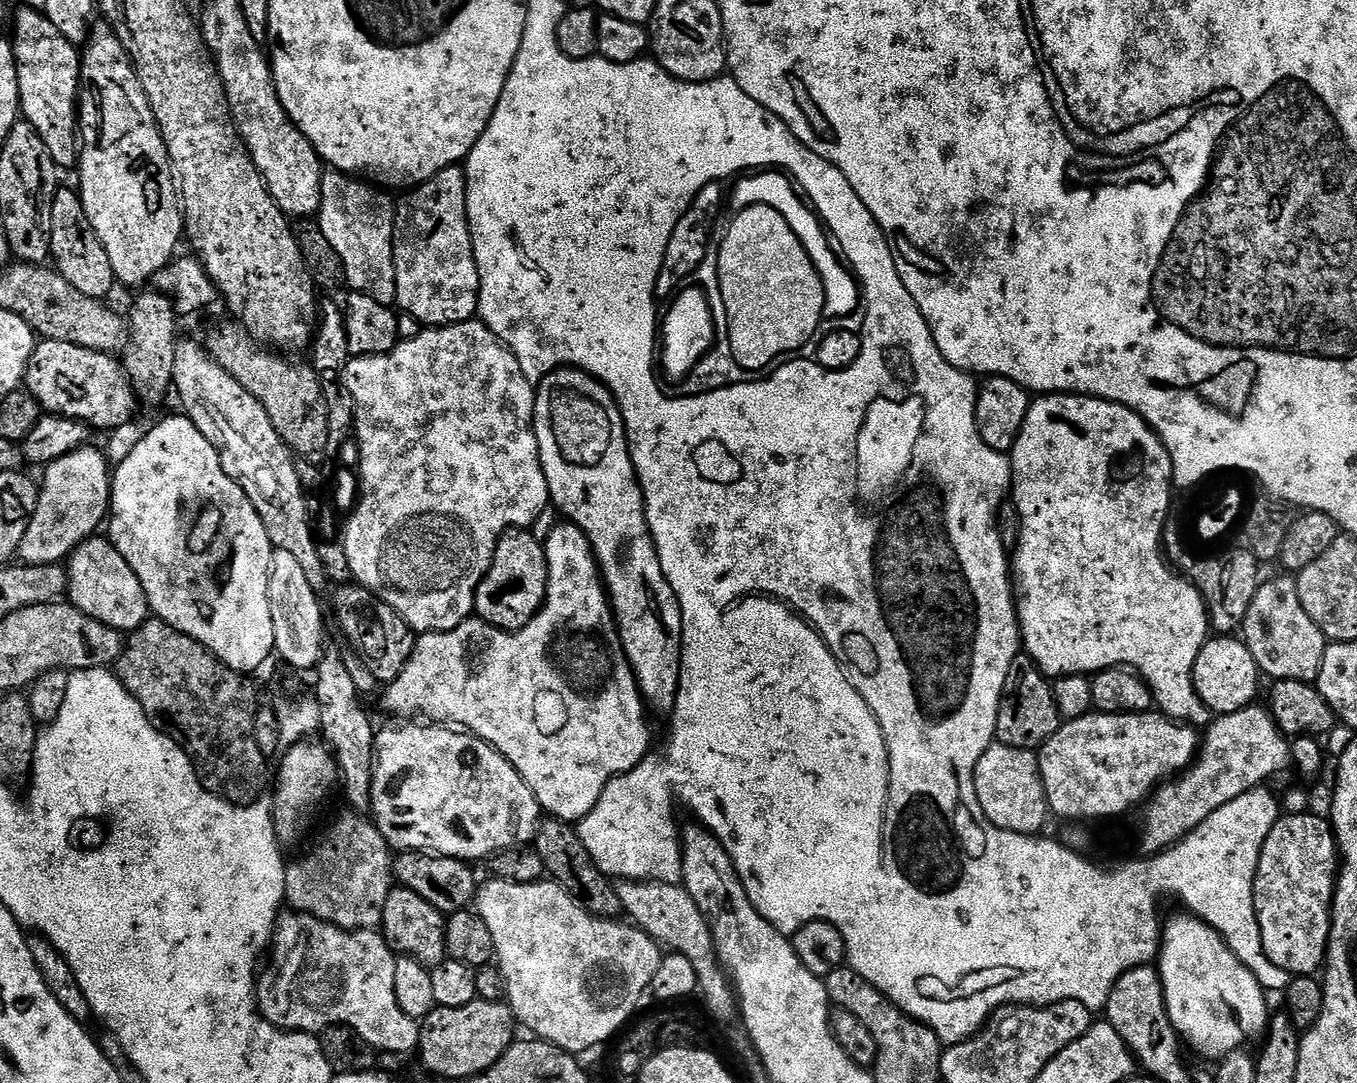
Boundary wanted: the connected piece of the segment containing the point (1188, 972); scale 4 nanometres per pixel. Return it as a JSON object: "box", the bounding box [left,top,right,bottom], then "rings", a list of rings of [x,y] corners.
{"box":[1158,914,1268,1062],"rings":[[[1183,914],[1165,923],[1158,953],[1158,971],[1162,978],[1166,1010],[1174,1030],[1200,1056],[1219,1062],[1245,1047],[1244,1040],[1259,1041],[1268,1031],[1266,990],[1238,962],[1228,944],[1210,925],[1197,916]]]}

